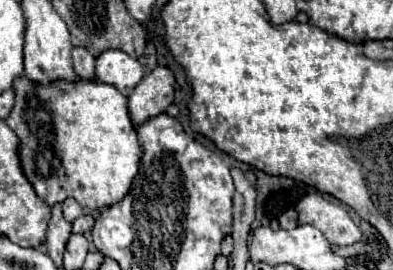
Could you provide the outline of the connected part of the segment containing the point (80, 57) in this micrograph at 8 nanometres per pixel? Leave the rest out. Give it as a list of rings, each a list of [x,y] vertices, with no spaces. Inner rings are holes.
[[[82,46],[72,48],[72,62],[74,62],[74,72],[80,78],[84,78],[84,80],[94,78],[94,56],[86,48],[82,48]]]

